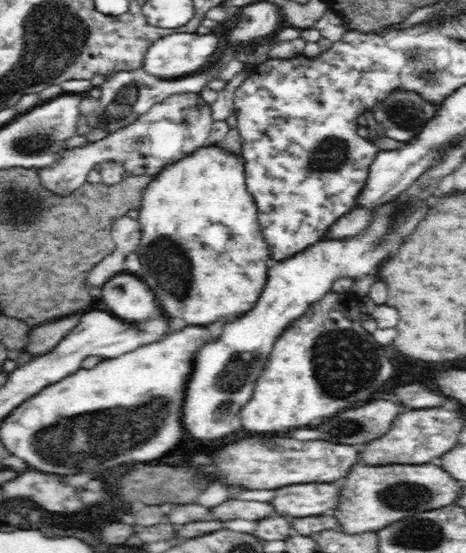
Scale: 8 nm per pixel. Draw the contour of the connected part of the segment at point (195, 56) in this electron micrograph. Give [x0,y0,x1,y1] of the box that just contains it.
[142,33,222,77]

